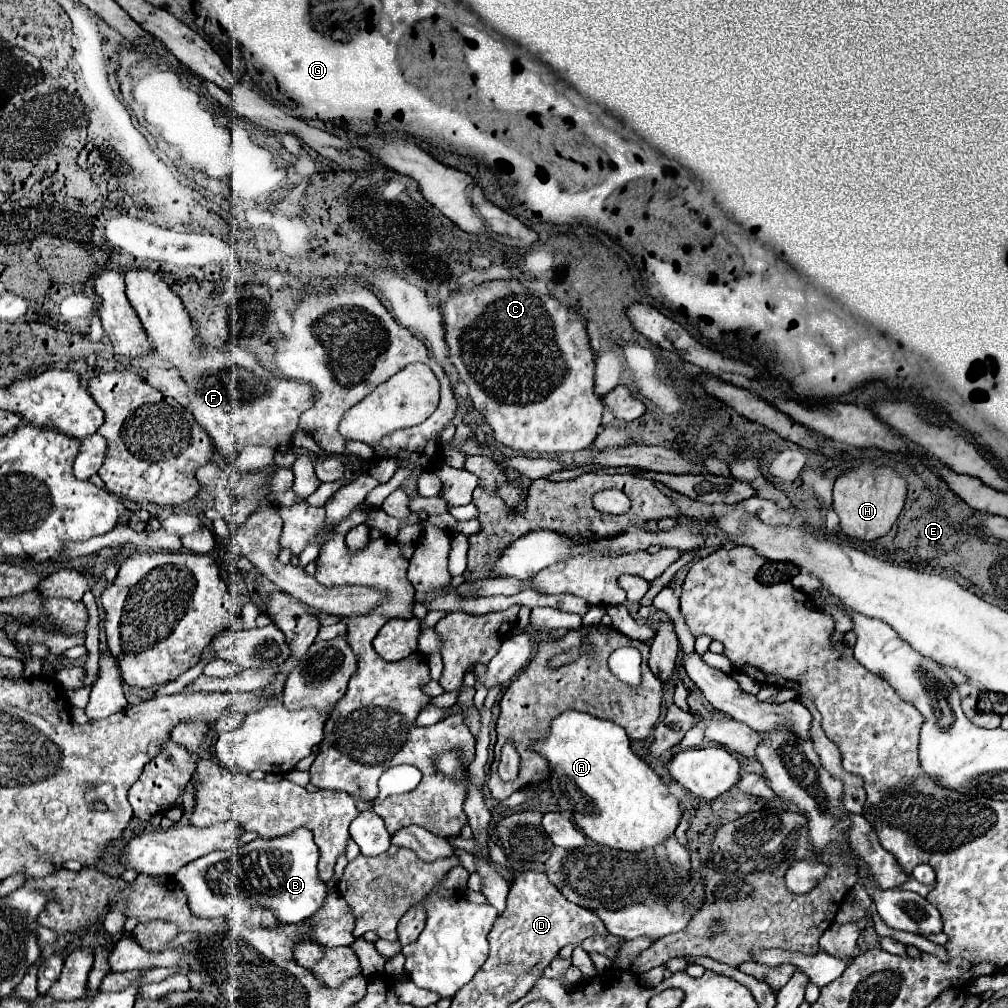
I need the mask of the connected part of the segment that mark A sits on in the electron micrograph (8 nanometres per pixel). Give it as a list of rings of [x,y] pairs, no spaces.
[[[565,710],[565,714],[559,714],[551,720],[547,736],[533,740],[531,750],[549,762],[549,784],[559,808],[573,812],[577,816],[577,826],[593,842],[635,852],[653,848],[675,832],[681,818],[679,800],[667,790],[667,786],[663,786],[659,774],[631,750],[629,736],[619,724],[595,718],[587,712]]]

